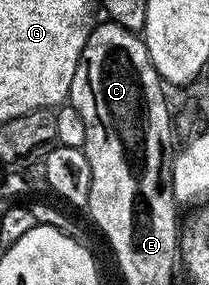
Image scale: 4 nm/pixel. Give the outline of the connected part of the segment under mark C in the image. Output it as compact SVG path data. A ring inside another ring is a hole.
M110 19L105 22L95 24L90 30L72 77L68 103L84 118L83 151L92 172L86 213L108 239L113 255L117 251L130 251L130 221L138 217L138 199L146 189L146 169L133 156L148 151L148 129L142 129L139 120L146 117L146 83L142 83L142 71L138 71L134 63L142 63L150 54L145 40L137 32L124 29Z

